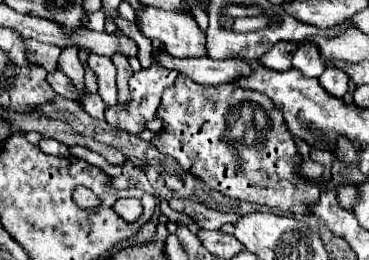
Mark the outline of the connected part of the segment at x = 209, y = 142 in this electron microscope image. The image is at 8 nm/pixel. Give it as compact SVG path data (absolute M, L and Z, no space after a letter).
M180 76L174 86L170 86L162 94L162 102L158 108L158 116L164 120L164 128L152 144L178 160L184 170L190 170L200 180L204 180L210 188L220 190L222 194L238 200L248 200L254 204L266 204L278 212L306 214L306 202L316 202L320 198L322 186L328 180L308 178L302 172L304 158L300 156L292 134L284 128L282 112L264 96L262 92L244 90L236 84L222 84L218 88L208 88L192 82L188 76Z

